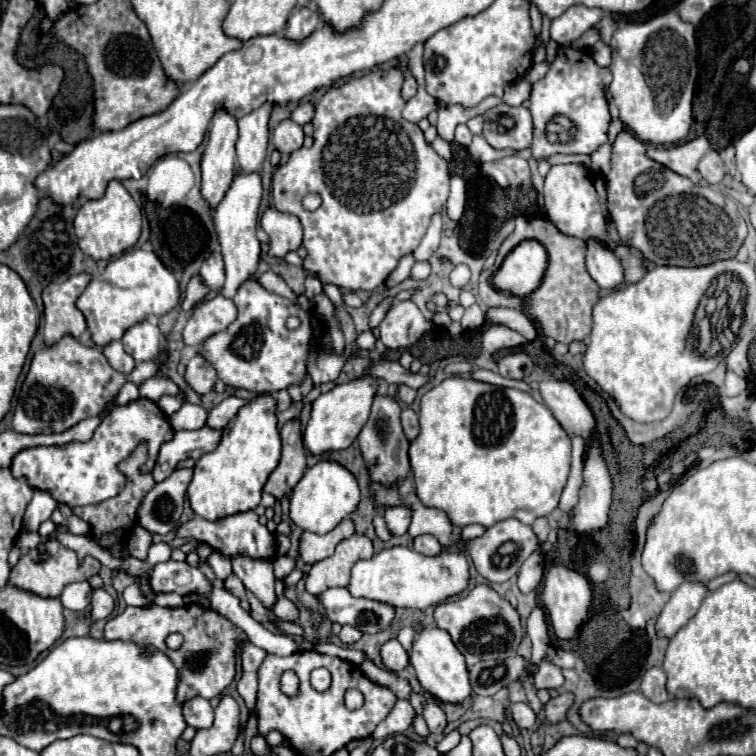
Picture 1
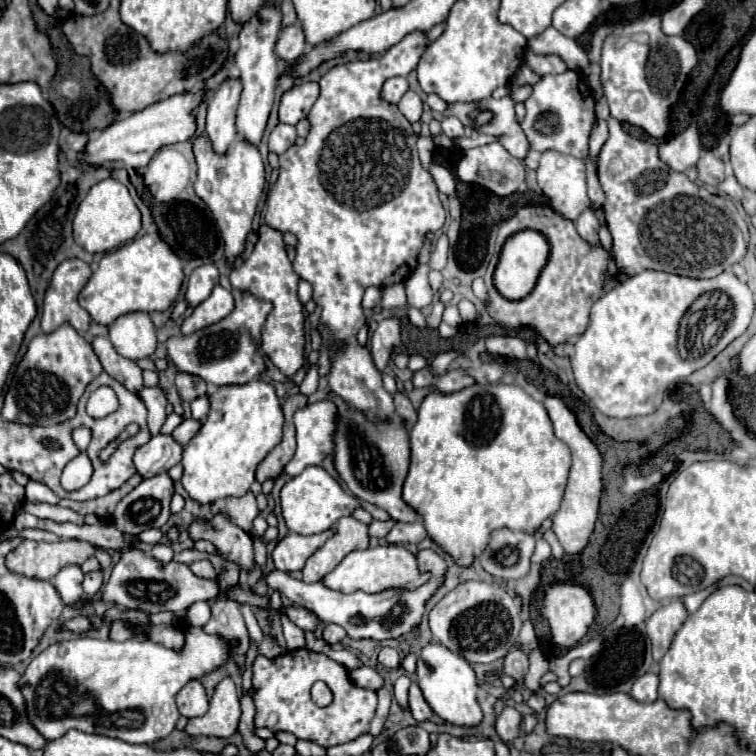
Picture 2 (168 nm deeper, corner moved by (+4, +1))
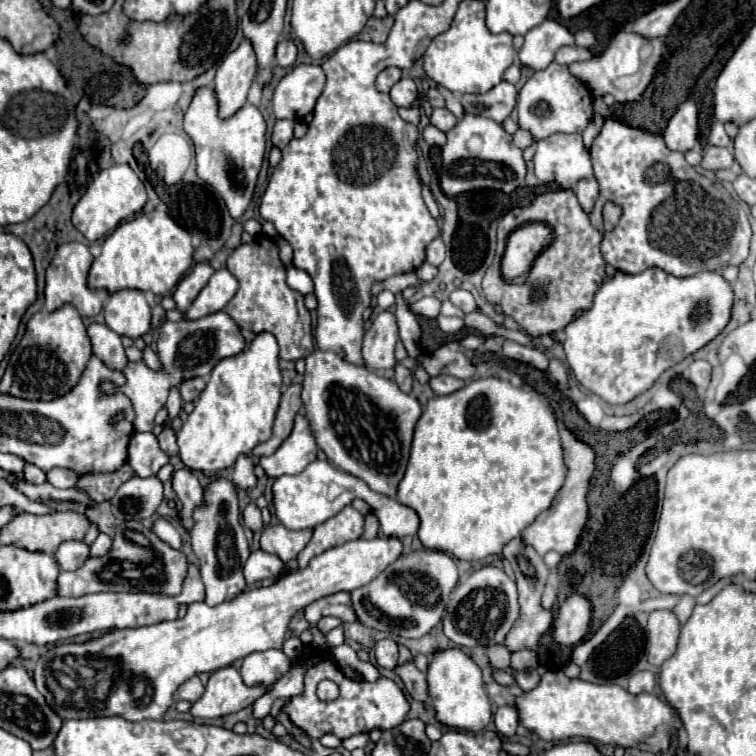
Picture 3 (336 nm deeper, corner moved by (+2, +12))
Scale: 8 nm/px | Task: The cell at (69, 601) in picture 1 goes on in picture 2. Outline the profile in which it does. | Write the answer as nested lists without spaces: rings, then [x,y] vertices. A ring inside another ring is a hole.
[[[67,565],[63,567],[53,579],[53,587],[59,591],[61,599],[65,605],[73,605],[83,597],[83,589],[81,589],[81,579],[83,579],[83,571],[77,565]]]

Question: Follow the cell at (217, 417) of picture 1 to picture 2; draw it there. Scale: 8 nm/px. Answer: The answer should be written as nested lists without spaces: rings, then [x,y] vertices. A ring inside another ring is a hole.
[[[185,419],[175,431],[173,431],[173,437],[179,441],[179,443],[189,443],[189,439],[193,439],[193,435],[197,435],[197,431],[201,429],[201,423],[199,419]]]

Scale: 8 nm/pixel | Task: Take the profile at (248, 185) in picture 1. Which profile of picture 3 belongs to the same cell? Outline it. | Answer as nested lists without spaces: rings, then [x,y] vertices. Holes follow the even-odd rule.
[[[201,86],[197,88],[189,104],[189,110],[183,120],[183,130],[193,140],[199,178],[213,186],[223,196],[231,216],[239,218],[253,198],[253,188],[265,154],[265,120],[259,108],[247,102],[233,116],[219,118],[215,90],[211,86]]]

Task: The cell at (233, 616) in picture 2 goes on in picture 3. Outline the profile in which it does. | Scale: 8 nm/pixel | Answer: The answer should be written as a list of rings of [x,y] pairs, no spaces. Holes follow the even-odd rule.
[[[217,476],[203,490],[203,502],[193,510],[193,528],[191,528],[191,546],[199,560],[201,578],[205,584],[207,598],[205,602],[215,606],[225,600],[235,598],[245,590],[243,564],[249,556],[249,544],[239,522],[239,496],[233,480],[225,476]]]

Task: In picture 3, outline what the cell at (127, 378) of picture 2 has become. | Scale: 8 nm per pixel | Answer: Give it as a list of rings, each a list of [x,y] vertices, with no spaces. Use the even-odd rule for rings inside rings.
[[[97,322],[89,324],[87,336],[91,340],[93,354],[99,356],[103,364],[107,364],[111,370],[123,370],[127,366],[129,360],[125,356],[121,338],[115,332],[111,332],[105,324],[97,324]]]

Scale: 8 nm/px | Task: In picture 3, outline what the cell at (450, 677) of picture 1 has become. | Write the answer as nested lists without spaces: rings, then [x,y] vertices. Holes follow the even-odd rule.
[[[459,648],[435,652],[429,670],[427,670],[427,684],[429,684],[429,698],[435,706],[435,718],[451,728],[461,728],[469,732],[483,732],[491,722],[491,702],[485,692],[485,684],[481,678],[479,666],[465,656]]]

